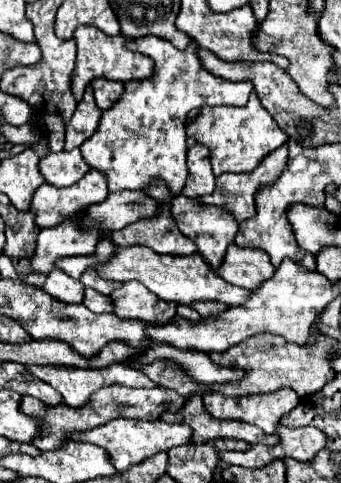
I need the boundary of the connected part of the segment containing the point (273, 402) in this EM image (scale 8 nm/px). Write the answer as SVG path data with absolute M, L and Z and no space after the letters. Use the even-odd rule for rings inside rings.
M292 388L248 398L232 398L222 392L204 394L202 398L212 416L254 424L266 434L276 434L280 418L300 404L300 396Z

